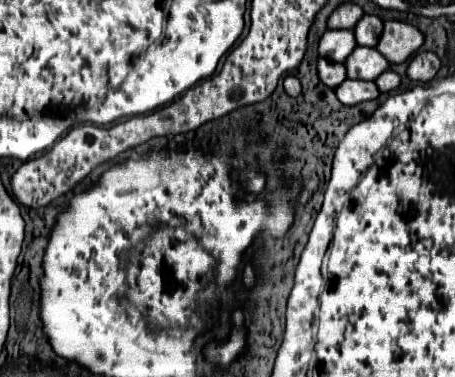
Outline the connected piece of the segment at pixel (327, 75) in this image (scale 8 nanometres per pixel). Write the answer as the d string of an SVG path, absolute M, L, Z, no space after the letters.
M318 58L318 76L322 84L326 84L328 88L336 88L346 78L346 68L344 64L336 64L336 62Z

